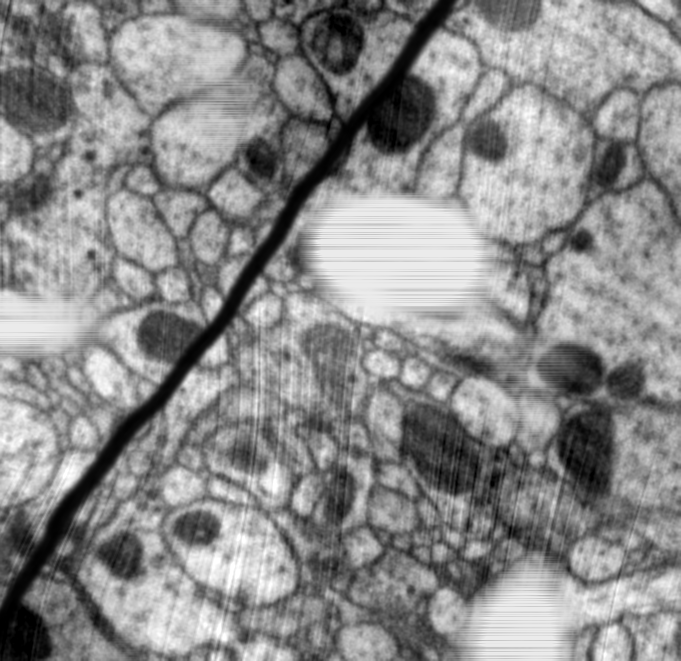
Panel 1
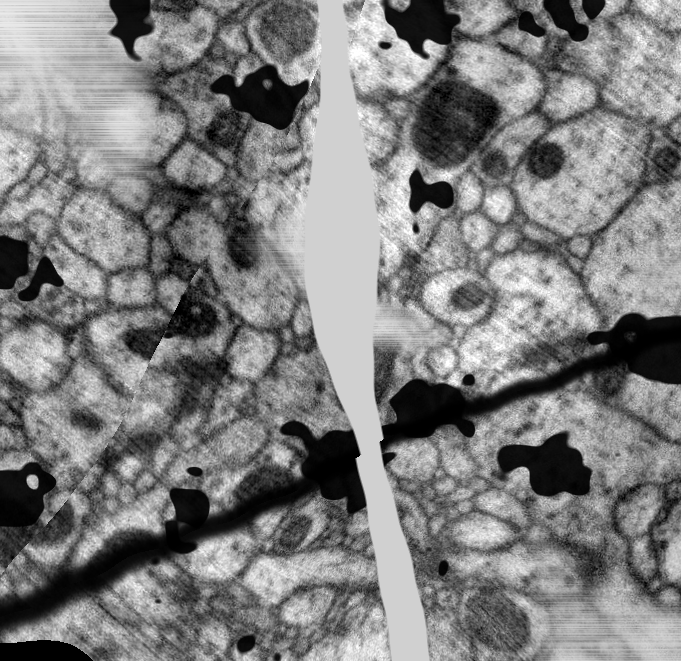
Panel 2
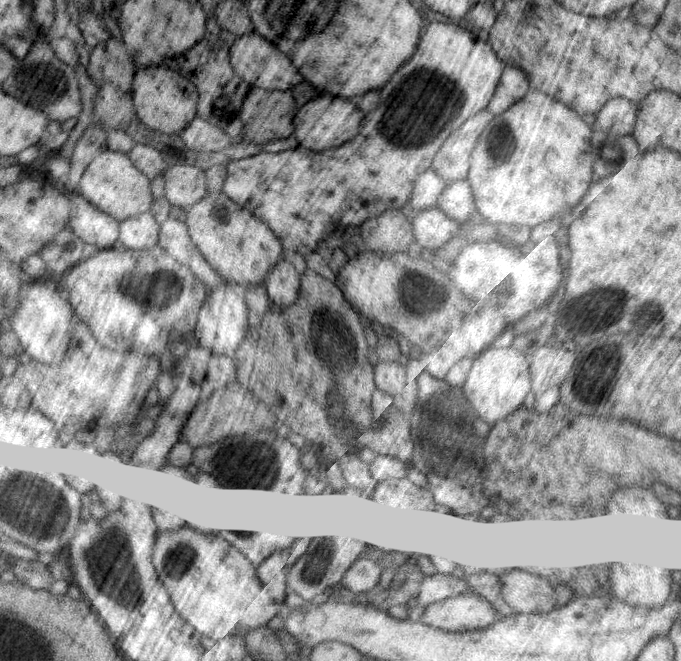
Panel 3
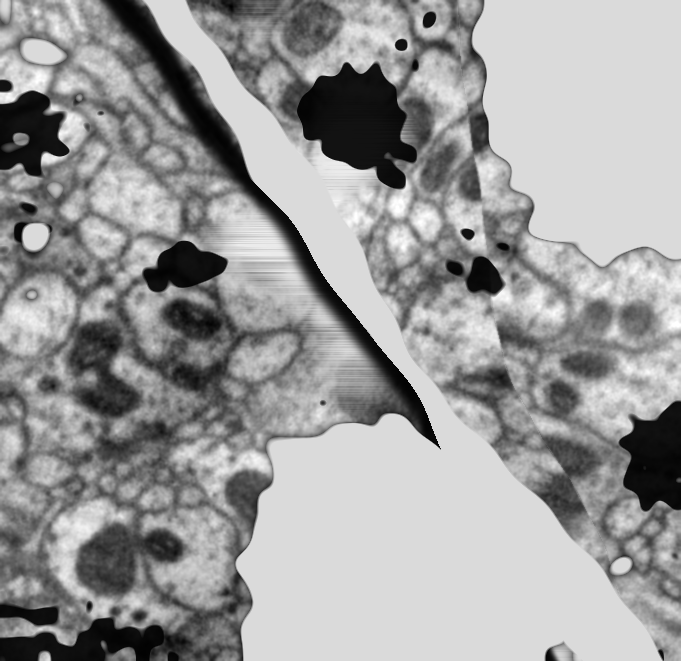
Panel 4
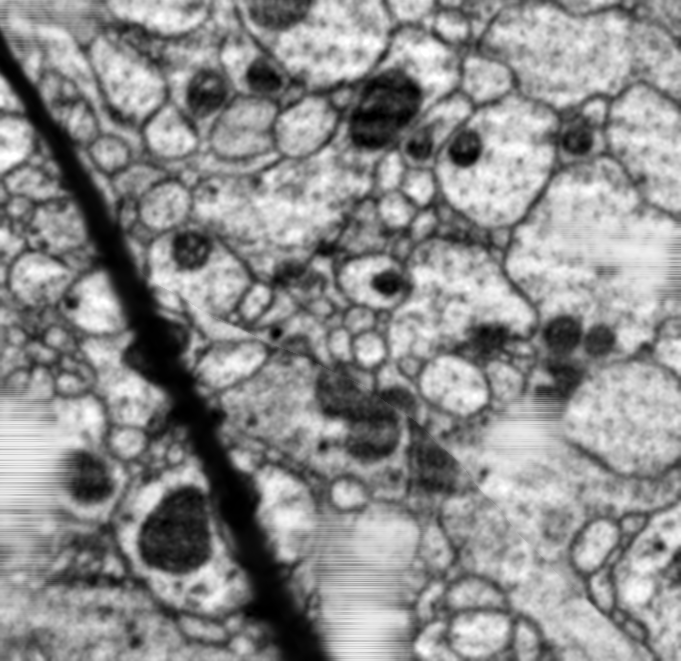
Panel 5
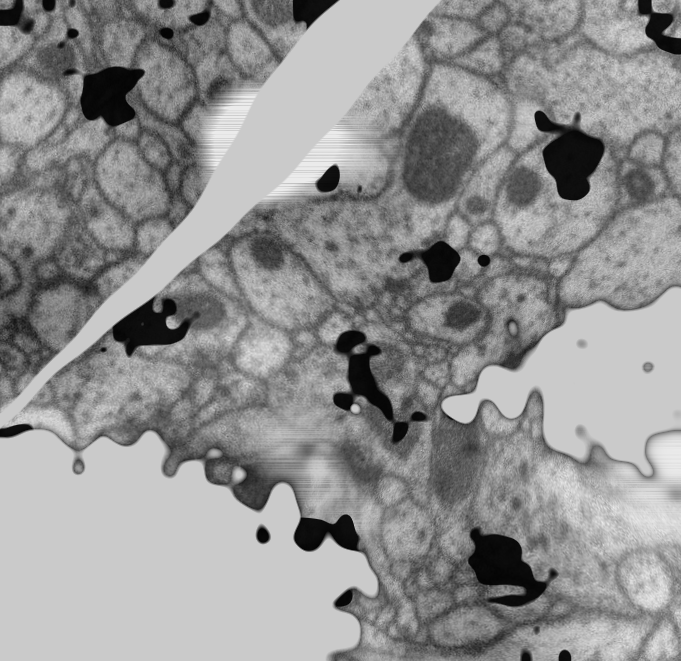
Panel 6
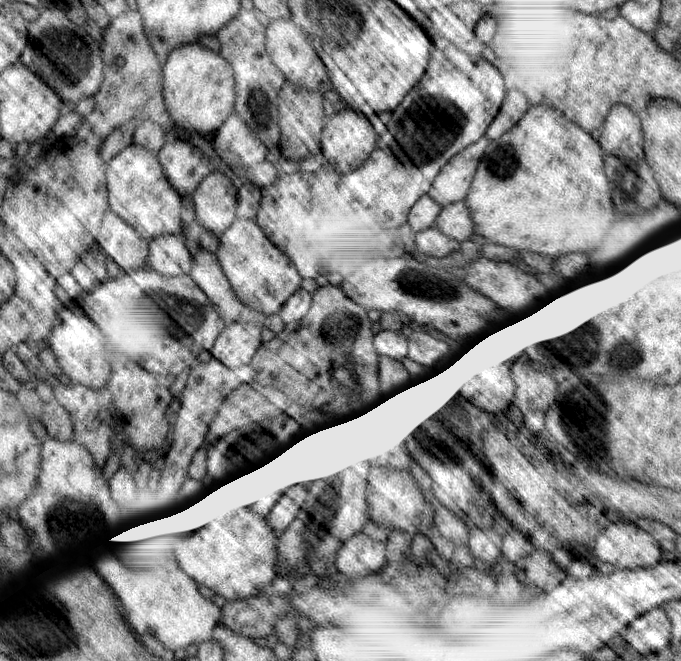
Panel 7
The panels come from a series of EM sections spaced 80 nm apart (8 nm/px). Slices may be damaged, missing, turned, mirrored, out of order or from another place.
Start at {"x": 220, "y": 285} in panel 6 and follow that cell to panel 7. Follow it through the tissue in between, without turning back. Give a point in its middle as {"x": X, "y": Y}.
{"x": 205, "y": 268}

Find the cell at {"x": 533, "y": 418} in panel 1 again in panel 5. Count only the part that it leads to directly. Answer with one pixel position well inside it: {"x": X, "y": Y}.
{"x": 506, "y": 383}

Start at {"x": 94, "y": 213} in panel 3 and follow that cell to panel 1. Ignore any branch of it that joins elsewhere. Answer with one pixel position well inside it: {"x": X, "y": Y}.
{"x": 138, "y": 285}

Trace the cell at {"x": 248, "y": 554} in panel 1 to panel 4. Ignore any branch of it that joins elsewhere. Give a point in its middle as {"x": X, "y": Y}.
{"x": 191, "y": 549}

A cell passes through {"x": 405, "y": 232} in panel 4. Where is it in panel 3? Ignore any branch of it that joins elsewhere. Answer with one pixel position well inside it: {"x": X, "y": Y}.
{"x": 432, "y": 229}

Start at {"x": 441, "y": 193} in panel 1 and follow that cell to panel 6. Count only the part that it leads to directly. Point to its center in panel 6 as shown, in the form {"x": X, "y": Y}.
{"x": 476, "y": 203}

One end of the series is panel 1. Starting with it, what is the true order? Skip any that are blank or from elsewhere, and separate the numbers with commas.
1, 7, 3, 6, 2, 5, 4

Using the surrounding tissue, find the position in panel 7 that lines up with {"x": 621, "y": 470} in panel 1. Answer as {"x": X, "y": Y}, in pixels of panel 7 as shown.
{"x": 627, "y": 453}

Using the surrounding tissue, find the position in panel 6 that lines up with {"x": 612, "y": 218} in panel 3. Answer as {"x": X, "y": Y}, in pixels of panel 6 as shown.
{"x": 603, "y": 268}

